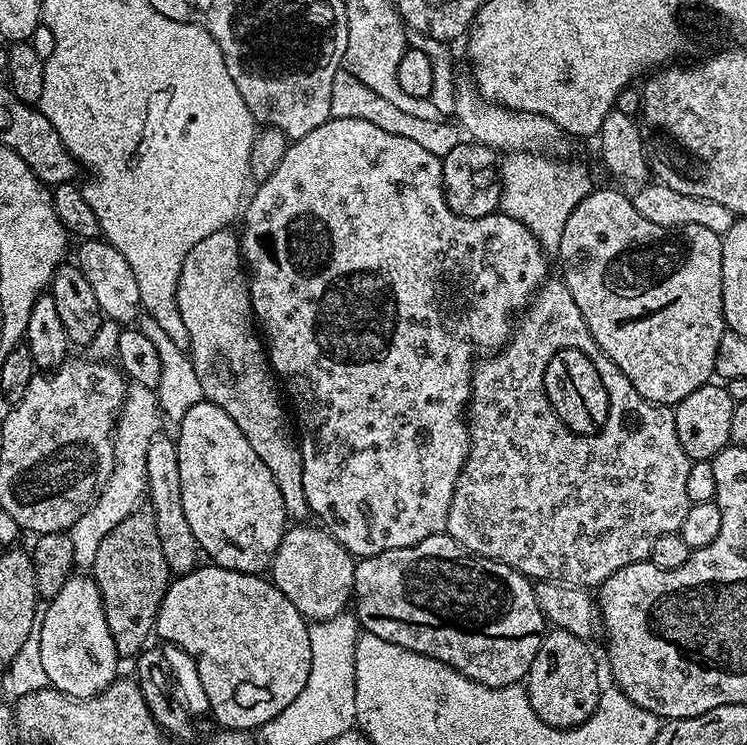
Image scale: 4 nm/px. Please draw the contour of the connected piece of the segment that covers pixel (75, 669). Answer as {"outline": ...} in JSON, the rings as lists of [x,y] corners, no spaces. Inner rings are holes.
{"outline":[[[74,574],[62,586],[62,590],[58,590],[55,598],[47,603],[46,618],[41,626],[41,654],[49,685],[59,692],[65,692],[73,700],[85,700],[109,688],[118,676],[116,672],[118,657],[114,650],[110,626],[106,626],[106,614],[95,580],[88,574]]]}

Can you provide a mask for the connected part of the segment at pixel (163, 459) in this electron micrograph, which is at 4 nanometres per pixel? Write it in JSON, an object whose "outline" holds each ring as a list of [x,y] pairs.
{"outline":[[[161,434],[154,438],[154,442],[150,442],[150,451],[146,454],[146,474],[146,496],[149,501],[152,499],[150,510],[158,526],[158,542],[162,542],[162,554],[168,563],[169,573],[193,572],[201,563],[202,553],[199,542],[194,538],[194,530],[190,530],[190,522],[186,522],[186,510],[182,510],[182,478],[178,478],[178,450],[171,435]]]}

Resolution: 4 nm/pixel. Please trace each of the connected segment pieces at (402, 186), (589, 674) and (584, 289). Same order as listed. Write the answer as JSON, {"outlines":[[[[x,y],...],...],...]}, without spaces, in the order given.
{"outlines":[[[[355,114],[352,117],[335,117],[325,122],[322,126],[318,126],[318,130],[310,130],[310,134],[291,141],[287,150],[282,154],[282,162],[278,162],[276,169],[267,178],[259,181],[258,187],[260,189],[253,194],[252,201],[250,201],[250,196],[242,212],[242,220],[244,216],[244,232],[241,231],[239,233],[240,251],[246,265],[247,275],[250,277],[248,293],[252,299],[252,315],[262,329],[262,336],[266,341],[266,351],[270,357],[272,371],[278,377],[279,383],[290,401],[290,408],[294,413],[295,423],[296,420],[300,423],[298,439],[300,441],[300,453],[302,454],[302,486],[306,486],[306,502],[308,503],[309,513],[313,517],[320,516],[321,521],[319,520],[319,523],[331,533],[333,539],[337,540],[342,547],[347,548],[352,556],[356,558],[382,554],[386,550],[394,550],[402,546],[414,546],[418,542],[422,542],[422,538],[441,535],[448,527],[448,511],[450,510],[452,488],[455,486],[458,474],[462,470],[464,459],[468,457],[466,409],[472,394],[472,370],[474,367],[472,348],[499,350],[508,343],[514,331],[514,317],[527,309],[532,302],[532,297],[540,291],[540,285],[549,279],[549,257],[534,238],[534,234],[530,234],[530,230],[526,230],[526,226],[522,226],[522,222],[518,222],[514,218],[503,214],[493,214],[491,216],[483,216],[477,220],[467,220],[458,214],[454,214],[454,210],[450,210],[450,206],[444,197],[441,157],[430,154],[430,151],[426,150],[425,147],[418,146],[417,143],[407,138],[402,138],[401,135],[390,134],[389,131],[380,130],[373,123],[364,121],[360,114]]],[[[552,628],[543,633],[538,654],[530,662],[526,677],[528,701],[534,706],[534,714],[555,728],[573,728],[594,714],[600,701],[602,683],[596,660],[589,645],[561,628]]],[[[600,188],[589,192],[578,206],[574,206],[574,214],[566,218],[566,230],[562,230],[562,242],[558,249],[560,256],[560,268],[565,286],[570,290],[574,302],[578,302],[578,310],[582,310],[582,318],[598,346],[607,356],[609,356],[634,382],[634,390],[642,394],[651,404],[662,404],[665,406],[675,406],[682,398],[694,394],[703,384],[709,383],[713,379],[716,367],[714,358],[718,354],[718,338],[726,330],[724,323],[724,303],[722,302],[722,236],[714,230],[706,230],[706,226],[694,226],[687,224],[681,228],[667,228],[658,226],[655,222],[649,222],[647,218],[642,218],[638,210],[632,205],[631,199],[623,196],[616,188]]]]}

